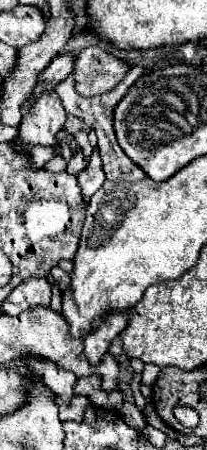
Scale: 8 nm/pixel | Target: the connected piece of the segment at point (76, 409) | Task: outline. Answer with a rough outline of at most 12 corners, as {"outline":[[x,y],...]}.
{"outline":[[72,397],[70,403],[54,399],[60,421],[80,421],[90,401]]}

